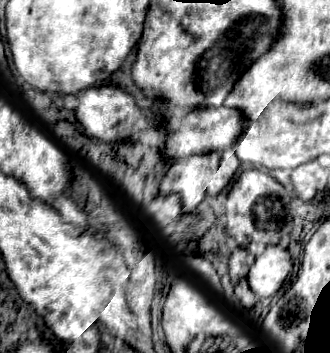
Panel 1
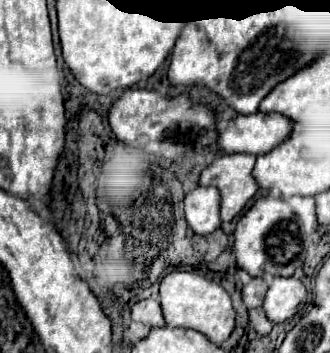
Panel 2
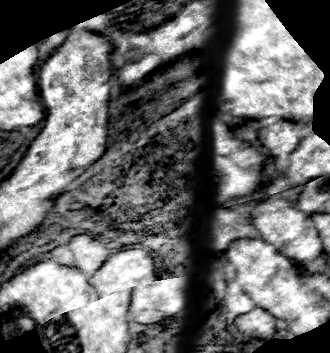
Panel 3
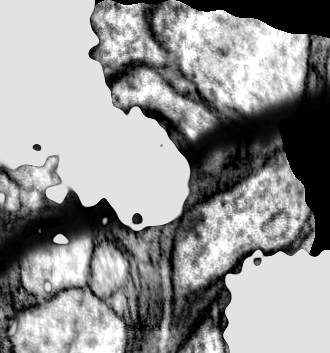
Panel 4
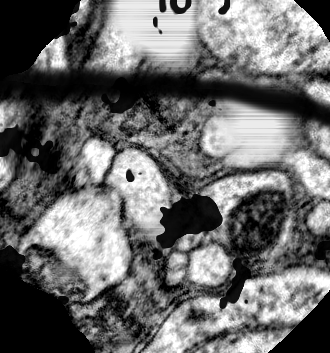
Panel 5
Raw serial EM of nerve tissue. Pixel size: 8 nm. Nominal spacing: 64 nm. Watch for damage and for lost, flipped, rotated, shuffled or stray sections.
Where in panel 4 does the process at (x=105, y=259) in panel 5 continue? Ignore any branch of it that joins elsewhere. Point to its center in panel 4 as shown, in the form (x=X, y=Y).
(x=85, y=344)

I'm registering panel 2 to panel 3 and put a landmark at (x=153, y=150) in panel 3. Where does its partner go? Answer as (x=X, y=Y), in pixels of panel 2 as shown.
(x=99, y=196)

